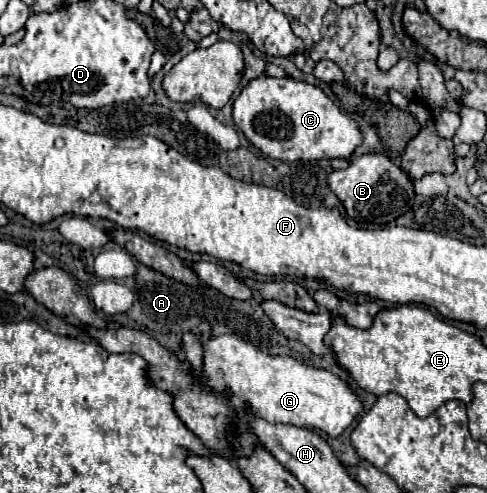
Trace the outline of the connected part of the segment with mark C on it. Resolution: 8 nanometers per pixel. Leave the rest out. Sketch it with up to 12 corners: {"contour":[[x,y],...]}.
{"contour":[[256,77],[232,103],[270,159],[346,159],[360,129],[316,85]]}

